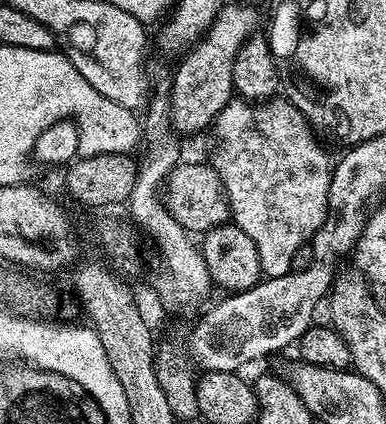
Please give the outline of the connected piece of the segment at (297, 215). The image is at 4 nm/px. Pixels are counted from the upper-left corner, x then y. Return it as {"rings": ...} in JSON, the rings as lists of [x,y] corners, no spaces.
{"rings":[[[232,99],[226,104],[224,111],[220,111],[220,115],[214,120],[212,126],[215,141],[212,164],[220,175],[220,183],[226,192],[226,200],[230,203],[230,216],[233,224],[238,225],[240,231],[245,231],[252,238],[252,243],[256,243],[256,252],[260,254],[260,267],[266,277],[285,277],[287,273],[291,272],[292,255],[296,255],[296,251],[300,251],[302,245],[312,240],[314,232],[322,226],[326,214],[330,212],[328,207],[328,187],[330,186],[330,174],[332,172],[332,157],[330,161],[325,147],[318,142],[319,134],[314,126],[310,124],[310,120],[294,106],[293,100],[278,100],[267,99],[261,103],[251,103],[246,99]]]}

